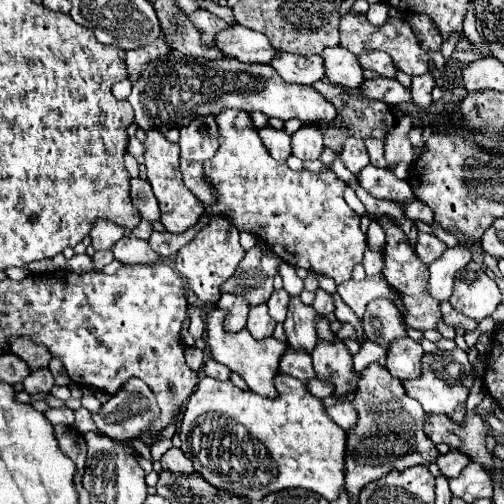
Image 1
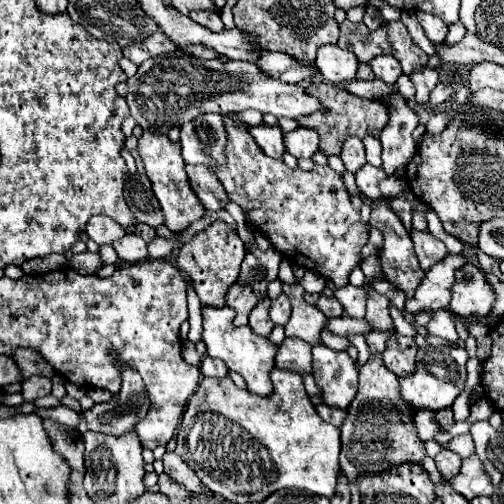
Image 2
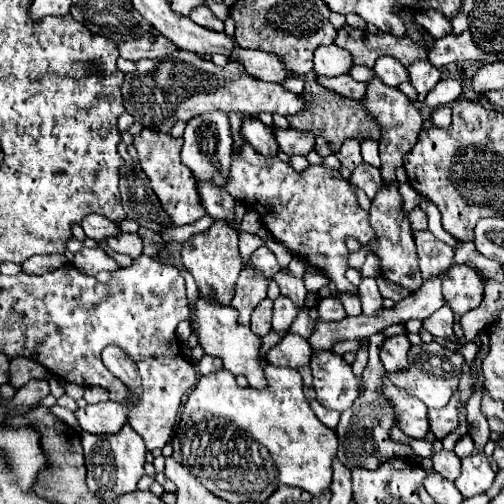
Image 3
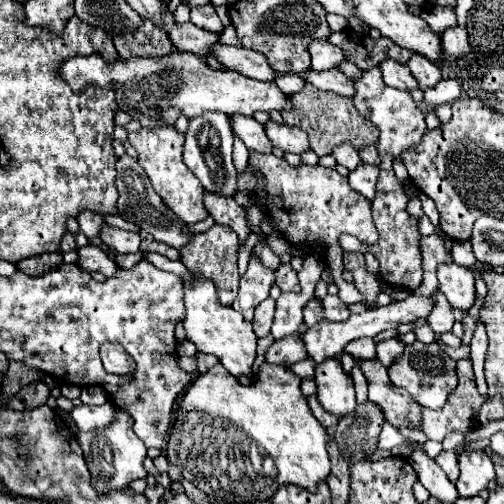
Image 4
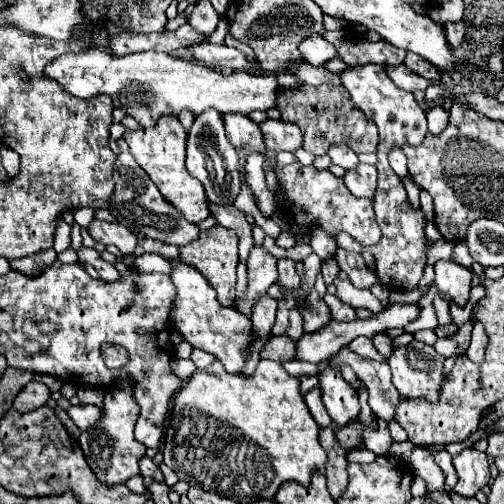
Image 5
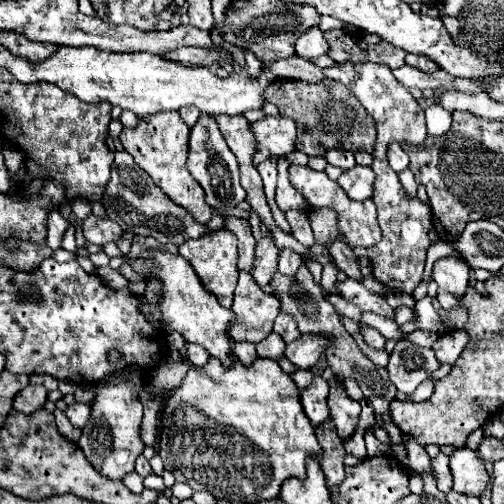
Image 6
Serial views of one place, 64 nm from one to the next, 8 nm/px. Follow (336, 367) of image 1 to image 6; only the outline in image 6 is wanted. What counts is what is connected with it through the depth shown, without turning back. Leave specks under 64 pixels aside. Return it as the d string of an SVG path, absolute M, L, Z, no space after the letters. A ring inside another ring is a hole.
M336 378L328 380L330 384L330 396L328 396L328 406L330 406L330 418L336 424L338 436L342 440L350 438L358 430L358 416L360 416L360 404L354 402L346 390L336 382Z

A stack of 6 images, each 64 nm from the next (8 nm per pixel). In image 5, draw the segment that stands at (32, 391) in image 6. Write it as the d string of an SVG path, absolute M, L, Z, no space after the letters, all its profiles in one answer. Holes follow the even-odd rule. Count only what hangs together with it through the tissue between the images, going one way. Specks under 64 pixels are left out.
M28 382L14 398L14 408L20 412L30 412L44 406L50 398L50 390L42 382Z

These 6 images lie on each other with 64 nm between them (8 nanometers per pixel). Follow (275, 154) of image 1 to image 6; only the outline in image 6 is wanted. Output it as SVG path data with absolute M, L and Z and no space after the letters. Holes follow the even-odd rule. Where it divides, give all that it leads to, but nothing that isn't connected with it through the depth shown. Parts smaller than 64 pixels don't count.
M216 116L216 124L228 142L230 150L236 154L240 168L246 166L246 170L252 170L252 156L256 152L254 134L248 128L248 122L244 116Z

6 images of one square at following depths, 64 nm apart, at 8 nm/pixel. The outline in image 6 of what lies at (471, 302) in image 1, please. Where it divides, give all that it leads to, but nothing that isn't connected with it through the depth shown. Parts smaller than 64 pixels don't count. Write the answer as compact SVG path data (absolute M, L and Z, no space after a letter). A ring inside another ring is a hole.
M452 254L452 256L446 256L446 258L438 258L434 262L434 272L432 272L436 284L450 292L452 296L456 298L462 298L466 288L468 288L468 278L470 278L470 270L466 266L466 262Z

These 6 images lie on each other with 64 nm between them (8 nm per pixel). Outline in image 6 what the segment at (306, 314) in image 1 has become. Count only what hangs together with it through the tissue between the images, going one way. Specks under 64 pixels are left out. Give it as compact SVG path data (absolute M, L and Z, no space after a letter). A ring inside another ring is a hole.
M280 250L280 262L278 262L278 270L284 274L296 274L298 266L302 264L302 256L296 254L294 250Z

